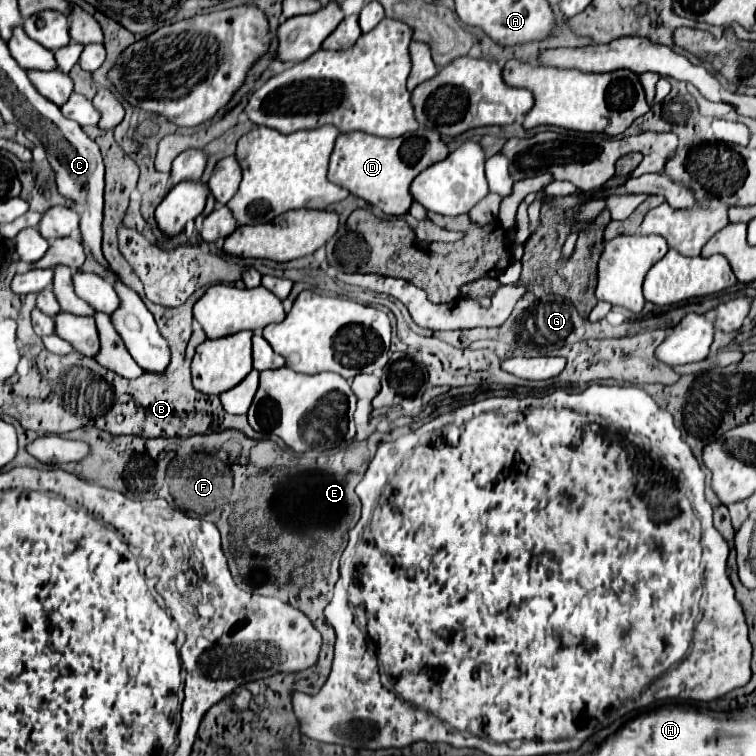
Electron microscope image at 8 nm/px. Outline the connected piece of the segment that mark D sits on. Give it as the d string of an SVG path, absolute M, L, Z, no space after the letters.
M419 128L411 134L393 140L369 136L365 132L339 134L329 162L329 180L339 186L345 186L351 194L381 208L387 216L401 216L407 214L413 202L411 182L425 168L445 160L447 156L449 148L441 140L441 136L427 128Z

